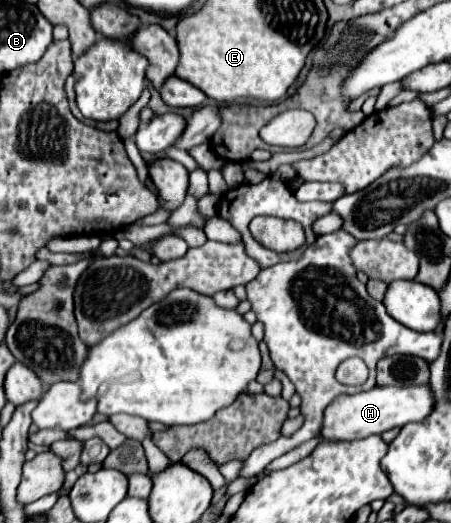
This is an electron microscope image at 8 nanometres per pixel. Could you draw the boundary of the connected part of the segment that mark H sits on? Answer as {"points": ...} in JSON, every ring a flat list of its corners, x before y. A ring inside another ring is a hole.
{"points":[[375,385,371,391,337,397,325,409,321,435,325,439,341,439,341,441,363,439,367,435,381,435,383,431,389,431,393,427,403,427,407,423,417,423,427,419,433,407,435,407,435,399,429,385,403,385,403,387]]}

